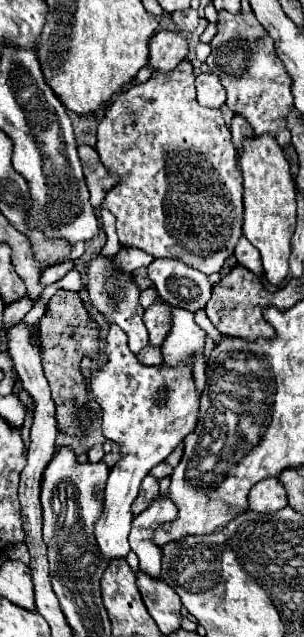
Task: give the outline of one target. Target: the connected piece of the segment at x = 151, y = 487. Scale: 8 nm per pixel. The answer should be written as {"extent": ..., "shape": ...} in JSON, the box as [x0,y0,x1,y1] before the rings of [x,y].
{"extent":[132,474,158,516],"shape":[[[148,474],[148,476],[142,480],[138,498],[136,498],[134,504],[132,504],[132,512],[134,512],[134,516],[140,514],[142,510],[146,510],[148,504],[150,504],[156,496],[158,496],[158,480],[156,480],[152,474]]]}

